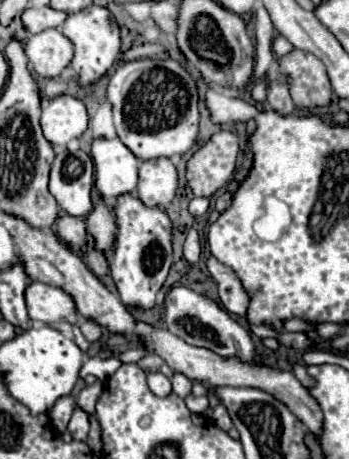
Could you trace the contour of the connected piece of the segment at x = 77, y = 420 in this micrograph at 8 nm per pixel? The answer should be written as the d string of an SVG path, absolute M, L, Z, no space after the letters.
M77 407L73 411L73 417L69 421L69 433L73 435L73 439L77 441L85 441L87 439L87 433L89 433L89 413L83 411L81 407Z

